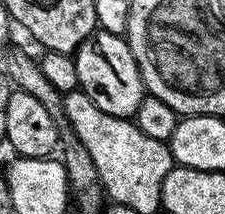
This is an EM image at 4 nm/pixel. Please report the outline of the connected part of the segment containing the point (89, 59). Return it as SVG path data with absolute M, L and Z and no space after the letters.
M94 32L88 41L77 48L73 57L73 67L77 72L77 89L85 93L87 99L112 117L132 118L139 103L147 95L141 81L139 69L129 50L129 42L116 33Z

